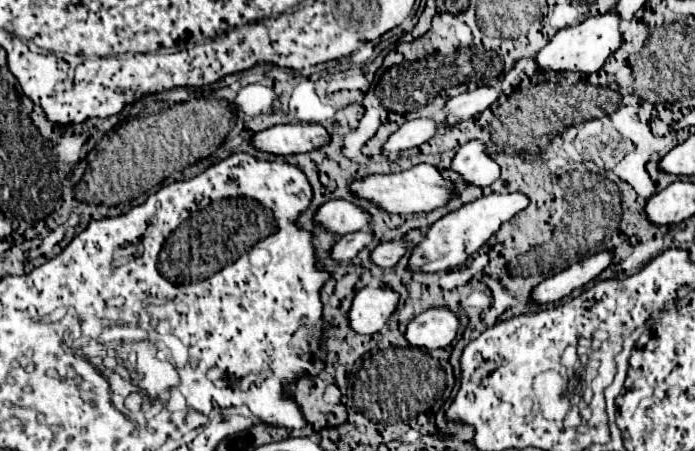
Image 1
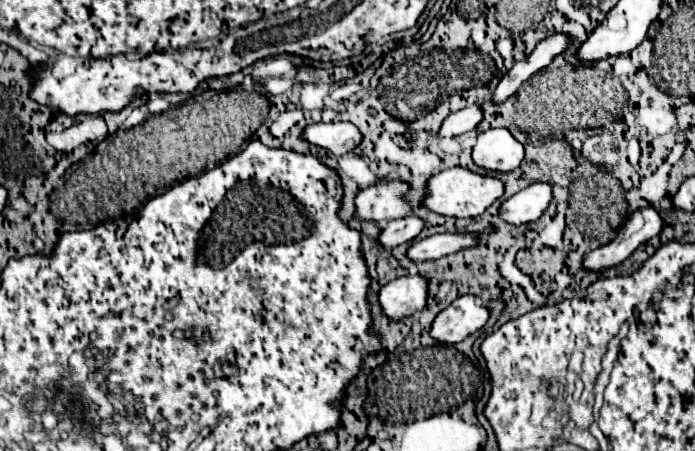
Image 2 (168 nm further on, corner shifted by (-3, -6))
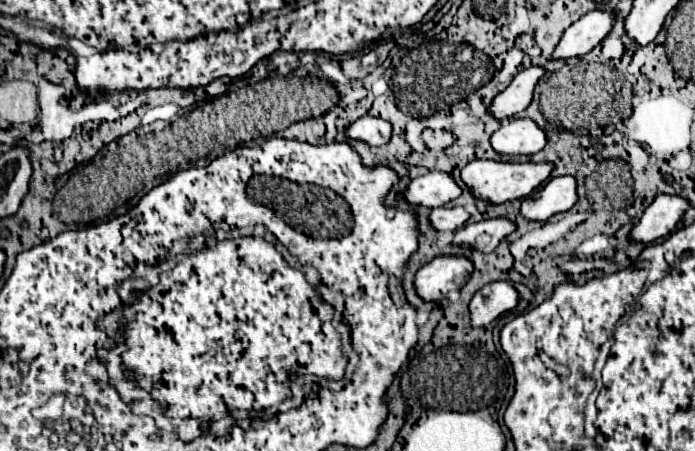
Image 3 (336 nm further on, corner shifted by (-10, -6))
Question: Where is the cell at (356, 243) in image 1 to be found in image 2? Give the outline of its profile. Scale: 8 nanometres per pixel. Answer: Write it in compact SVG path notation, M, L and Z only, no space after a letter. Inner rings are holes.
M406 216L400 220L392 220L380 234L380 244L384 248L396 248L404 242L414 240L424 228L424 220L418 216Z

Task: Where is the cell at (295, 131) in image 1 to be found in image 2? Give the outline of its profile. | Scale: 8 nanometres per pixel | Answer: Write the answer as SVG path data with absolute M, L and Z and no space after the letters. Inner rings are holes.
M318 122L318 124L310 124L304 130L304 138L310 144L322 146L322 148L334 152L336 156L348 154L350 150L354 150L362 142L362 134L352 122L328 122L328 124Z

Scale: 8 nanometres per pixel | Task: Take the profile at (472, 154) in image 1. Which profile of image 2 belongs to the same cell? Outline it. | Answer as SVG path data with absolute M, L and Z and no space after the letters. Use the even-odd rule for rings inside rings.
M508 128L486 130L478 136L472 158L486 170L512 172L524 158L524 144L520 144Z

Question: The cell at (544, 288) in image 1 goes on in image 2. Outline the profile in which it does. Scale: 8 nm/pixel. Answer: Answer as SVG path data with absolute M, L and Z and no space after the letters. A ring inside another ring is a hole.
M654 206L632 212L612 242L592 250L584 258L584 268L598 272L624 262L640 244L658 236L662 228L664 222Z

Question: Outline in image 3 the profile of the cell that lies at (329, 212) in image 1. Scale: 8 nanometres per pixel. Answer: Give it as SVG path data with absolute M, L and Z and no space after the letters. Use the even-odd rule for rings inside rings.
M427 172L419 178L413 178L403 192L397 192L397 198L413 206L439 208L445 202L457 198L459 194L461 194L461 188L453 182L449 174Z

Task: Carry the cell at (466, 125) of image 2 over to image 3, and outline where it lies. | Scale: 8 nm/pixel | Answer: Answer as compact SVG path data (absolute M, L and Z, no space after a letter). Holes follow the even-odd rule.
M527 68L519 72L513 78L513 82L491 100L491 104L487 106L487 112L497 120L509 120L521 110L525 110L531 102L533 86L543 74L545 74L543 68Z

